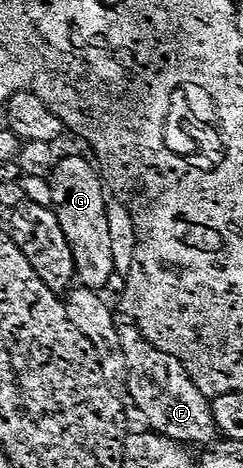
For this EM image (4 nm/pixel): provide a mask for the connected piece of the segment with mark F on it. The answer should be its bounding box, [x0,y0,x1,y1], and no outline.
[118,322,219,444]

